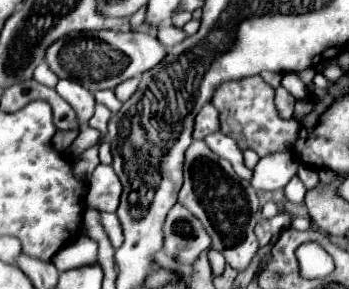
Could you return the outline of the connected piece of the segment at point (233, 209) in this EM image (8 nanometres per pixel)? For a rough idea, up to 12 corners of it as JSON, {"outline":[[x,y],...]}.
{"outline":[[204,141],[186,151],[180,203],[232,269],[260,249],[256,189]]}

